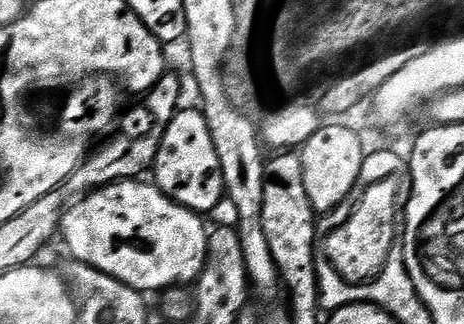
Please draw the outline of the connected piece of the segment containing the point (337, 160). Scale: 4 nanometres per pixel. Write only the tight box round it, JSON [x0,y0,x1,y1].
[299,125,367,214]

